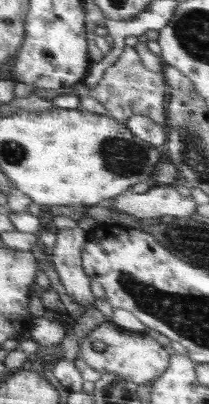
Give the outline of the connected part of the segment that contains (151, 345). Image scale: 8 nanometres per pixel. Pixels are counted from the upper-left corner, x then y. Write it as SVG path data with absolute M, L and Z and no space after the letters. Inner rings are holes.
M112 322L99 325L83 339L83 343L79 345L77 358L85 361L95 370L116 373L125 379L134 381L136 384L153 383L165 373L167 366L170 365L169 353L147 333L131 331ZM95 342L102 342L106 345L102 353L93 351L92 344Z

